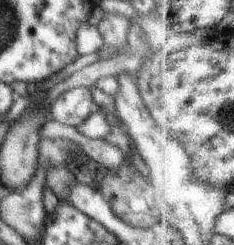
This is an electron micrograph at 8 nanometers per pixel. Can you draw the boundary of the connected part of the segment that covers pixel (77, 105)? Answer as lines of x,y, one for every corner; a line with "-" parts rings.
91,87
68,89
50,105
50,116
56,122
77,127
90,114
100,110
92,97

